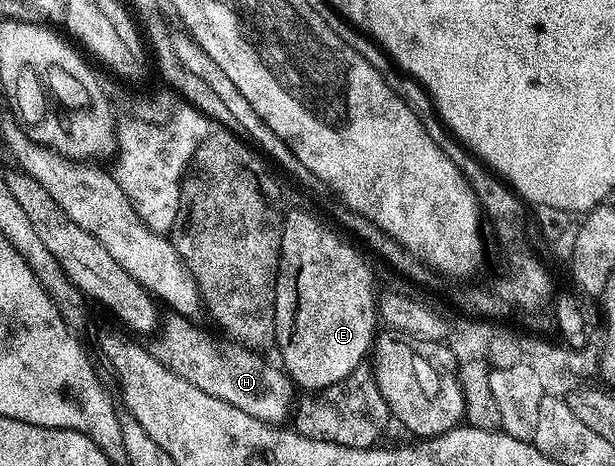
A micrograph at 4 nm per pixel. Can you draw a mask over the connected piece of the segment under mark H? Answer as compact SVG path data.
M172 317L172 320L169 321L168 324L165 322L163 324L164 327L164 337L161 339L160 344L157 347L154 347L154 354L157 359L161 359L164 364L169 367L171 371L174 373L178 373L178 377L186 377L186 381L190 381L190 385L198 385L198 389L202 389L206 393L210 393L210 397L218 397L222 401L226 401L230 405L234 405L234 409L242 409L242 413L250 413L250 417L258 417L262 421L266 421L267 423L274 423L277 425L283 424L285 422L284 419L289 418L290 412L294 407L294 398L292 399L292 391L294 392L293 384L290 382L287 374L279 366L271 367L270 364L267 363L266 360L263 359L263 354L257 353L255 350L249 349L247 347L242 347L239 345L227 345L228 347L223 347L222 344L219 343L218 340L215 339L212 335L207 335L206 332L203 331L200 327L195 327L193 320L188 317Z

